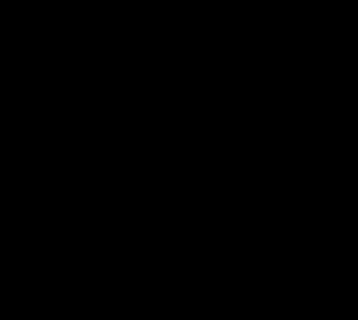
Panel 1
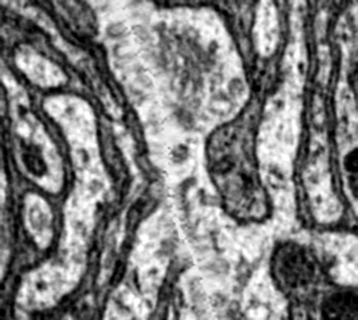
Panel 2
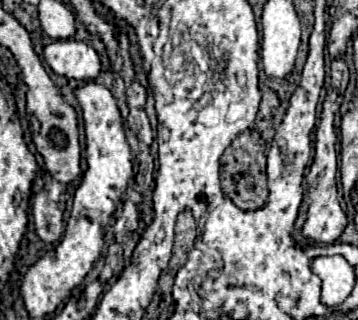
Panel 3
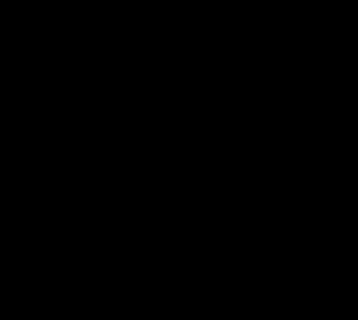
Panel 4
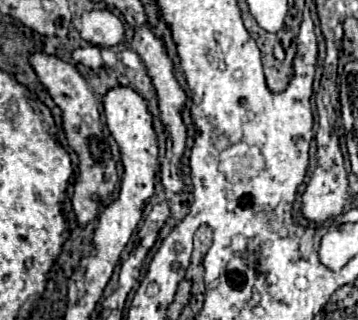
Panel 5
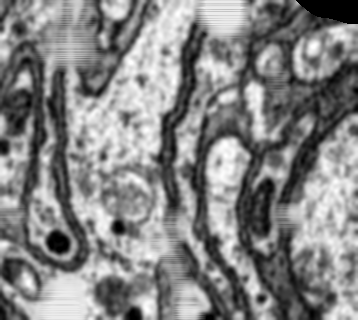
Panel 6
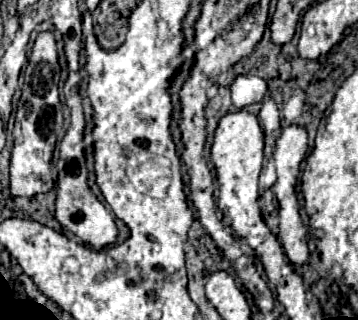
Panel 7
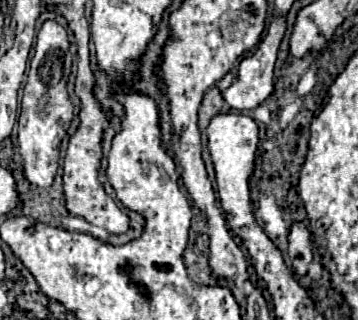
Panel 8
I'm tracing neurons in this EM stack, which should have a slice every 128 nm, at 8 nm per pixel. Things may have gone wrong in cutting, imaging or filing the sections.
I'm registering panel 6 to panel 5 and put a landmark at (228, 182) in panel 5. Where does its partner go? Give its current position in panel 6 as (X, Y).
(138, 219)

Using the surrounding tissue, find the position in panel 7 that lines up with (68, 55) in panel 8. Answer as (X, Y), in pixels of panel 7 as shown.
(68, 55)

